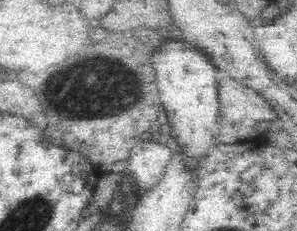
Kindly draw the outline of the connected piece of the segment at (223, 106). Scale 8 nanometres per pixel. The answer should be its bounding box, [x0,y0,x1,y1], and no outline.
[216,76,280,143]

